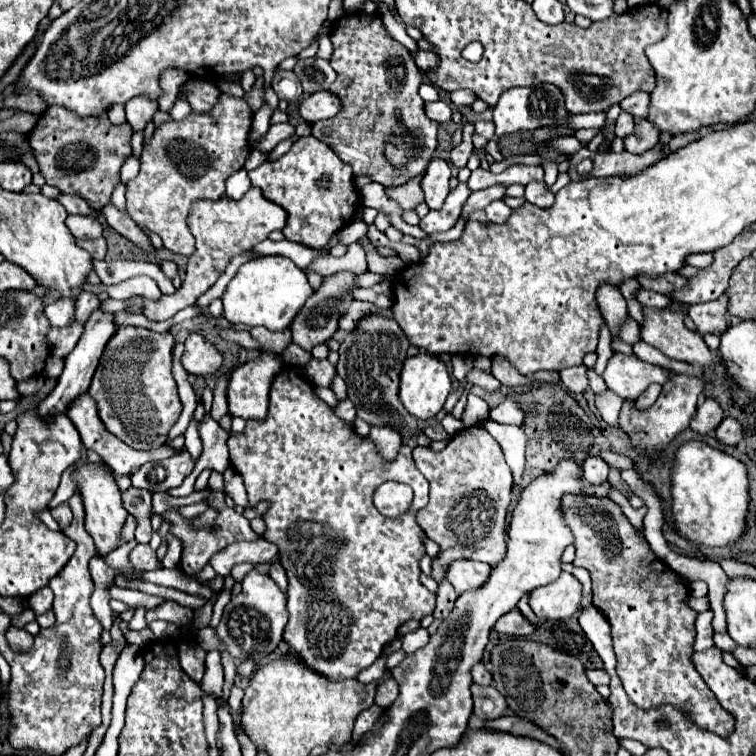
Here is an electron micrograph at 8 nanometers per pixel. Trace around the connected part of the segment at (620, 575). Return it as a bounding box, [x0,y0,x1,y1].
[562,495,734,737]

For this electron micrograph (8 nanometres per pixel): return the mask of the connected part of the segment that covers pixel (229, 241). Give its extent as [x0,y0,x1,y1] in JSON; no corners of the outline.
[144,187,288,321]

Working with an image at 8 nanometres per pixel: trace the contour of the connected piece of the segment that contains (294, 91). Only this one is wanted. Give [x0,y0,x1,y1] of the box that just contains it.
[272,69,302,103]

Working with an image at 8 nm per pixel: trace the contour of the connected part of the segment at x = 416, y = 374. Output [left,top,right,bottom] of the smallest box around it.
[400,353,452,419]

